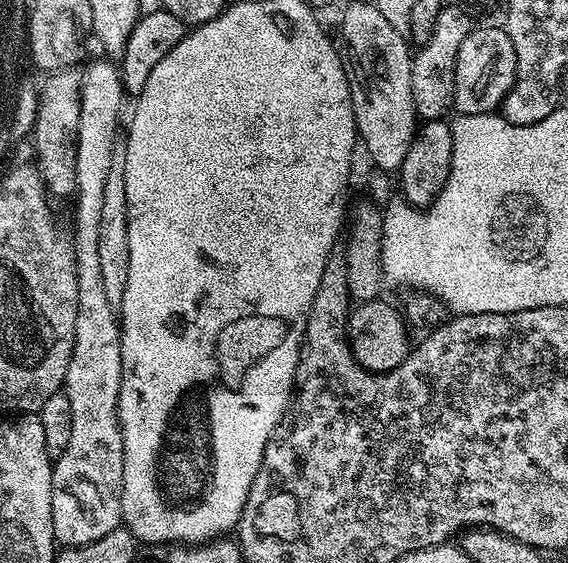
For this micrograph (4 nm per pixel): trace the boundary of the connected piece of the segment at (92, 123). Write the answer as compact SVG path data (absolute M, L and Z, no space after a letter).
M92 58L85 68L83 84L81 85L81 121L77 125L77 169L75 170L75 227L73 226L73 238L75 241L75 264L77 265L77 329L75 330L75 344L73 353L69 357L69 369L65 373L65 381L62 390L69 397L69 406L73 408L73 433L69 436L69 445L65 445L65 453L61 453L54 460L52 469L52 521L53 533L56 544L63 547L76 547L77 545L89 545L89 541L97 541L97 537L105 537L114 527L123 522L123 510L121 509L121 489L123 488L123 438L119 428L119 414L117 413L117 401L121 393L121 373L123 362L121 361L121 337L119 336L119 321L116 308L109 305L109 297L105 297L105 284L101 282L101 260L97 257L97 229L101 225L101 212L103 199L105 198L105 181L109 177L109 169L113 165L113 153L117 150L115 138L119 135L119 114L123 111L123 99L125 92L123 82L119 76L118 66L107 59Z

